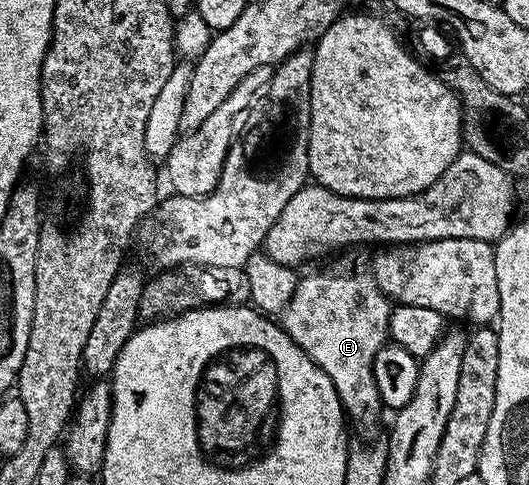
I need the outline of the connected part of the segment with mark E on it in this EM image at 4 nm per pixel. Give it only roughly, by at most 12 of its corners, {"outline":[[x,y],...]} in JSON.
{"outline":[[360,273],[301,276],[279,324],[368,429],[394,305]]}

